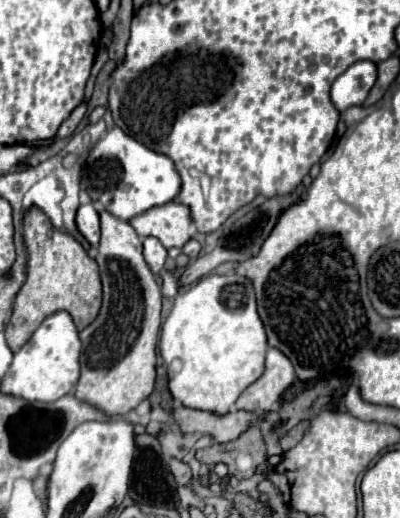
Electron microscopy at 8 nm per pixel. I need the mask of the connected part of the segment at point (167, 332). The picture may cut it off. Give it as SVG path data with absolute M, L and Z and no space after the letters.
M239 274L225 276L205 276L197 284L193 284L183 294L175 296L173 310L161 328L159 350L169 376L169 392L175 402L181 402L187 408L207 410L213 414L227 414L241 392L253 384L265 370L265 354L267 354L267 336L257 314L255 292L251 280Z

